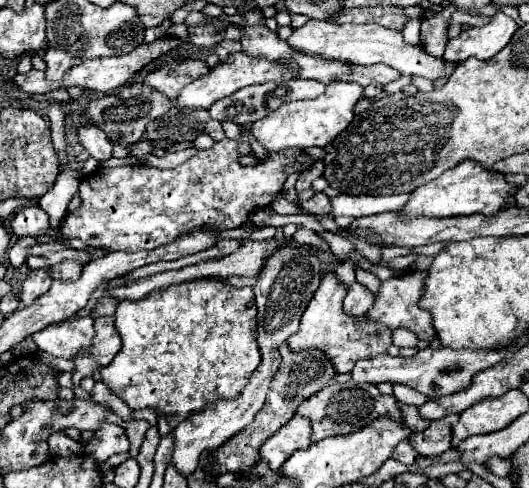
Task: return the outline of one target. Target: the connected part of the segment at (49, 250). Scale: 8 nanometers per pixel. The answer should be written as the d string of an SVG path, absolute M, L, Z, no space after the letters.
M36 244L32 248L32 253L28 253L26 264L36 270L36 268L50 268L58 262L66 262L66 260L76 260L80 264L86 264L88 260L92 260L94 254L90 250L76 250L76 248L68 248L64 244Z

